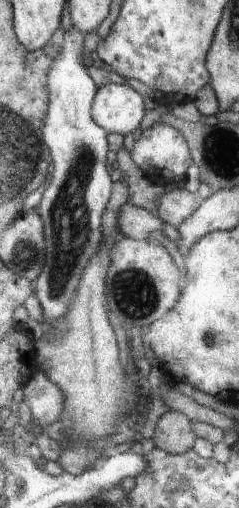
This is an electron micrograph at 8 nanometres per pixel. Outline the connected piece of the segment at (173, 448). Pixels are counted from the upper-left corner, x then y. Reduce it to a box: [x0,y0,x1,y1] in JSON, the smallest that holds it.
[152,410,196,454]

